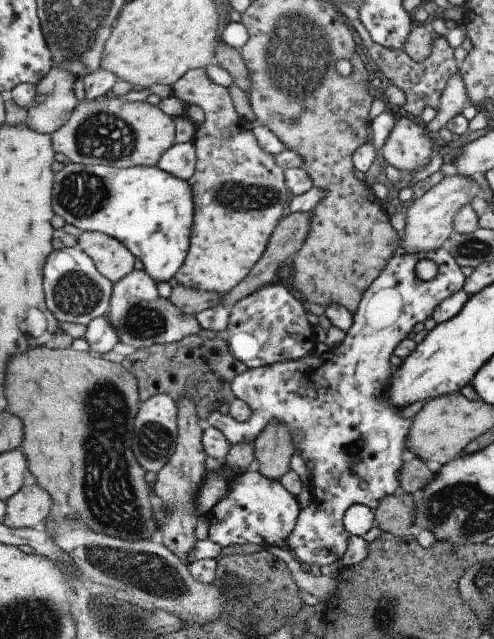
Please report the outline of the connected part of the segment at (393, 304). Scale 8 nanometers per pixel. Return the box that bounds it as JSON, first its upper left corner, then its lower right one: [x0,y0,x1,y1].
[204,247,466,565]

